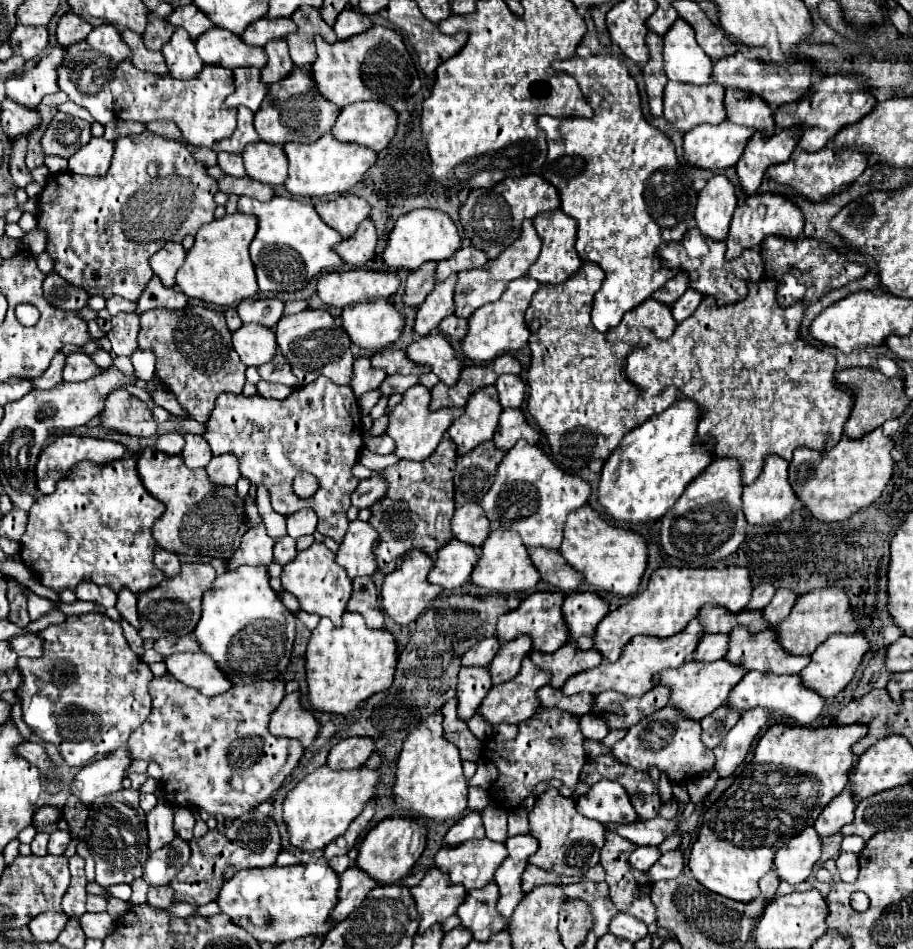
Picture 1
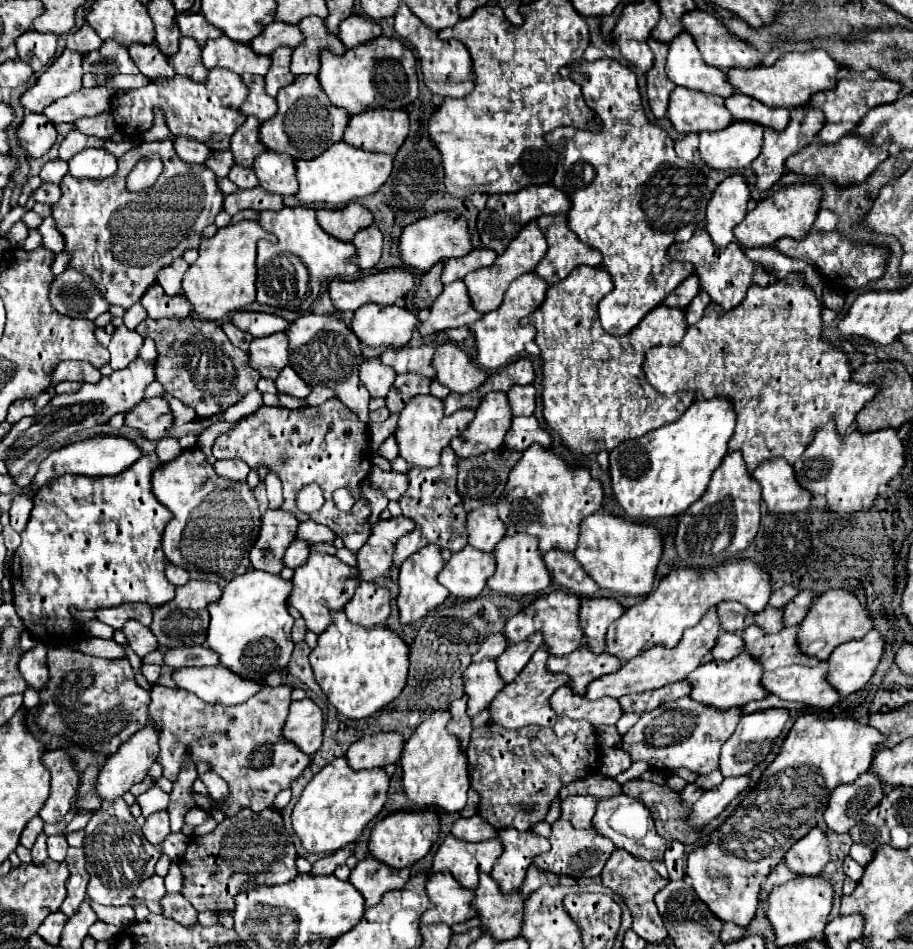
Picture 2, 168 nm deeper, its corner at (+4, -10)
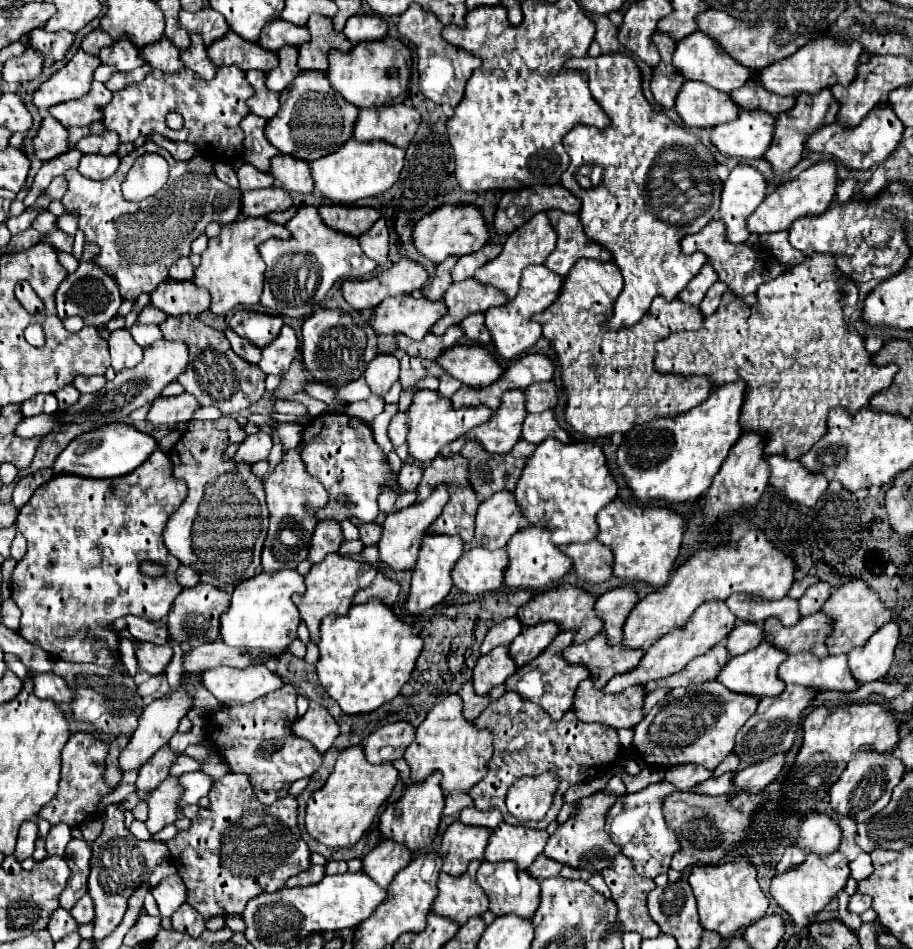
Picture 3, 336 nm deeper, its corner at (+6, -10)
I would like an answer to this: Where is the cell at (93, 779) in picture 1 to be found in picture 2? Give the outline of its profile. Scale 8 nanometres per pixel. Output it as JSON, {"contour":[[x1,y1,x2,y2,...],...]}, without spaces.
{"contour":[[146,723,142,731,134,733,126,743,122,743,122,747,114,755,108,757,96,783,98,795,110,801,124,795,134,783,140,783,148,775,150,767,156,763,156,757,158,757,158,731,154,731,154,723]]}

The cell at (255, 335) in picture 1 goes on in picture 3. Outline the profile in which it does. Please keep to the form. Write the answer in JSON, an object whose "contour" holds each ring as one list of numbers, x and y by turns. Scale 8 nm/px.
{"contour":[[284,325,280,335,268,345,262,347,262,359,260,359,260,369,264,373,274,373,274,375,284,375,290,367,290,363,296,359,296,347,298,347,298,337,292,331,292,327]]}

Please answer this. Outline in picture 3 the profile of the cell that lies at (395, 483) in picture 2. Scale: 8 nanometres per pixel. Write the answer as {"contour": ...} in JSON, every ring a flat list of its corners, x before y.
{"contour":[[404,463,402,471,398,473,398,491,402,491,402,493,414,491,416,485,420,483,420,475,422,475,422,467,416,467,412,463]]}

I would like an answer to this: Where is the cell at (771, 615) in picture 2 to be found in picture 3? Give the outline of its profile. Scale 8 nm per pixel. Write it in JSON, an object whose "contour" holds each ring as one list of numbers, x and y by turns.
{"contour":[[784,597,784,599,780,599,780,601,770,601,770,603,766,603,766,613,764,613,764,617,760,619,760,621,764,621,766,617,776,617,776,619,780,619,780,623,782,625,792,625,792,623,796,623,798,619,800,619,800,615,798,615,798,611,796,611,796,601,794,599,790,599,790,597]]}

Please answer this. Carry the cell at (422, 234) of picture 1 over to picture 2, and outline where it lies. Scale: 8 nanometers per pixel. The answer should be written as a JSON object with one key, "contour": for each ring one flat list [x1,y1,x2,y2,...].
{"contour":[[440,211,438,215,418,219,418,223,404,227,402,237,400,237,400,257,402,257,404,265,414,267,422,273,426,273,438,261,446,261,452,257,464,257,470,251,472,251,472,237,468,231,468,223,464,217,458,217,456,213]]}

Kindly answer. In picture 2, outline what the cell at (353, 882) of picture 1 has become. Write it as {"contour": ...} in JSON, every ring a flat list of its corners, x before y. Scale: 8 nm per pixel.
{"contour":[[368,855,366,859,358,861,358,865,352,869,350,883,364,895,366,907,374,907,380,903,384,893,404,887,408,883,408,877,410,867,386,867,386,863]]}

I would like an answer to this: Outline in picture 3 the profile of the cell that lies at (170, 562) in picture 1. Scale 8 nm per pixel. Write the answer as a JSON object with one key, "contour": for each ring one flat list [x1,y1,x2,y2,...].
{"contour":[[180,565,178,569,176,569,176,581,182,585,182,587,192,587,192,585,196,585,200,579,198,579,200,575,194,571,194,569,190,569,190,567,186,567,186,565]]}

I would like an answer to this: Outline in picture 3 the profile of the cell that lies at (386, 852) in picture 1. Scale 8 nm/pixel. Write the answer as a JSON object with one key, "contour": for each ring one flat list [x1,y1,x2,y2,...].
{"contour":[[432,775,432,779,426,779,424,783,420,783,420,787,408,785,402,799,388,805,386,811,380,815,378,825,380,839,404,843,410,851,424,849,432,844,436,836,442,811,444,811,444,793,440,791,440,775]]}

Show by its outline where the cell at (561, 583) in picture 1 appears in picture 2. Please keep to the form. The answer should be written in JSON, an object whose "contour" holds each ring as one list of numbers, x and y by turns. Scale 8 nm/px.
{"contour":[[548,551,544,555,546,567,552,571,554,583,558,583,560,587,580,595,580,597,590,597,598,591,598,587,594,587,594,581,590,579,590,575,586,575,586,571,582,571,582,565,574,559,572,553,568,551]]}

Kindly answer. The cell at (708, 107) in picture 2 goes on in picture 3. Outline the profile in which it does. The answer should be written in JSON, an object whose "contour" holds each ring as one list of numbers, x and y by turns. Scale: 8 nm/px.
{"contour":[[684,83,674,105,686,127,716,127,734,121,740,109,732,103,730,95,720,95,704,83]]}

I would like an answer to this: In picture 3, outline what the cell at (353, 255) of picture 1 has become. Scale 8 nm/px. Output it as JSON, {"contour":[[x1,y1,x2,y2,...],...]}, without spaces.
{"contour":[[384,219,376,221,376,225,372,225,366,233,362,233,358,237,362,251,374,259,378,265,384,265,388,259,388,229]]}

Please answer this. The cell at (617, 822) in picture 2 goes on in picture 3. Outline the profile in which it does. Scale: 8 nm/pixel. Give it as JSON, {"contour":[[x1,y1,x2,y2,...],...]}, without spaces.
{"contour":[[666,781,654,783,642,791,618,797,616,803,606,813,606,827,608,827,610,839,614,841,614,845,620,847,620,851,624,855,628,855,628,859,632,859,636,871,642,877,654,879,660,873,666,873,670,869,672,855,680,849,680,845,676,841,676,833,666,827,662,807,660,807,664,795,670,795,674,791,676,789]]}

